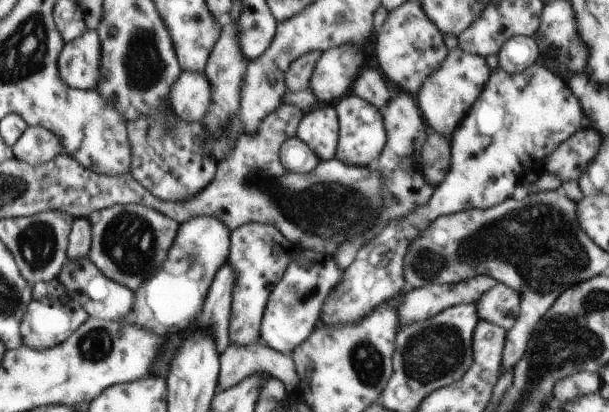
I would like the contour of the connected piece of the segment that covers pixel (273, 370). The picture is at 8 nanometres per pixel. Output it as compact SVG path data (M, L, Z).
M263 342L251 343L251 345L230 345L220 355L220 373L218 377L219 390L231 389L241 383L246 377L255 373L263 373L272 378L277 378L286 387L287 393L296 393L299 385L299 373L296 371L294 361L290 354L282 354L271 349Z

